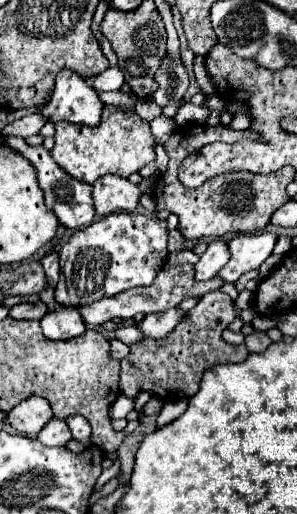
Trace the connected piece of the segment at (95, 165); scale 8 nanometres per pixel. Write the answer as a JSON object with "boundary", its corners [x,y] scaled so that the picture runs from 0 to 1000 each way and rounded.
{"boundary":[[[350,206],[337,245],[310,249],[229,237],[189,237],[182,245],[189,280],[168,300],[202,327],[215,327],[269,354],[316,358],[350,339],[397,339],[411,346],[431,346],[525,307],[519,265],[505,261],[498,237],[478,237],[458,222],[424,222],[384,206]]]}

